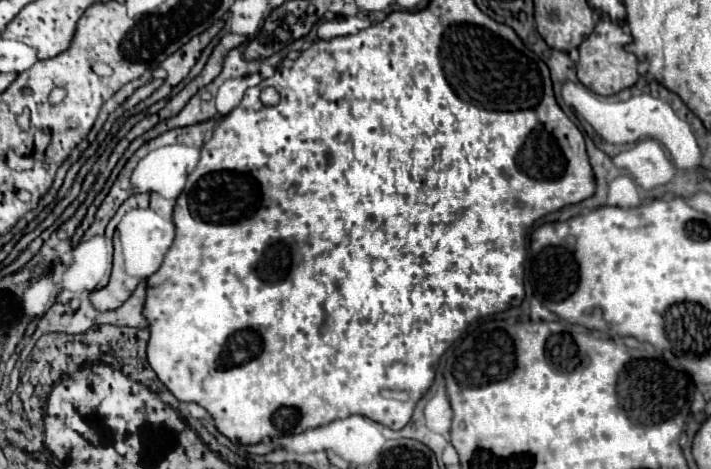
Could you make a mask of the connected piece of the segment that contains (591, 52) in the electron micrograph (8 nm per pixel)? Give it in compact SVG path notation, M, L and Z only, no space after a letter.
M599 21L595 31L579 45L579 61L577 61L577 79L597 95L615 95L627 87L633 87L637 73L637 57L625 51L625 45L631 43L631 35L623 33L623 29L611 21Z

